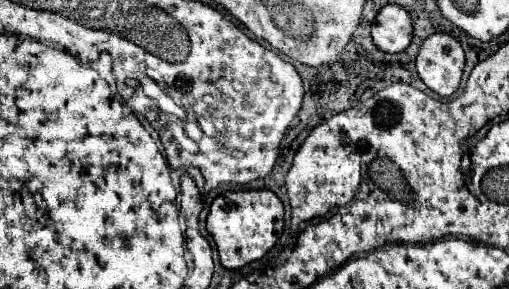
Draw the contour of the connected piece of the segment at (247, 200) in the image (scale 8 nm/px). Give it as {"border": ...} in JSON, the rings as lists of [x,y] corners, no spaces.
{"border":[[[268,189],[226,191],[212,201],[206,229],[214,237],[222,267],[240,269],[262,259],[276,245],[284,231],[284,207],[282,201]]]}

